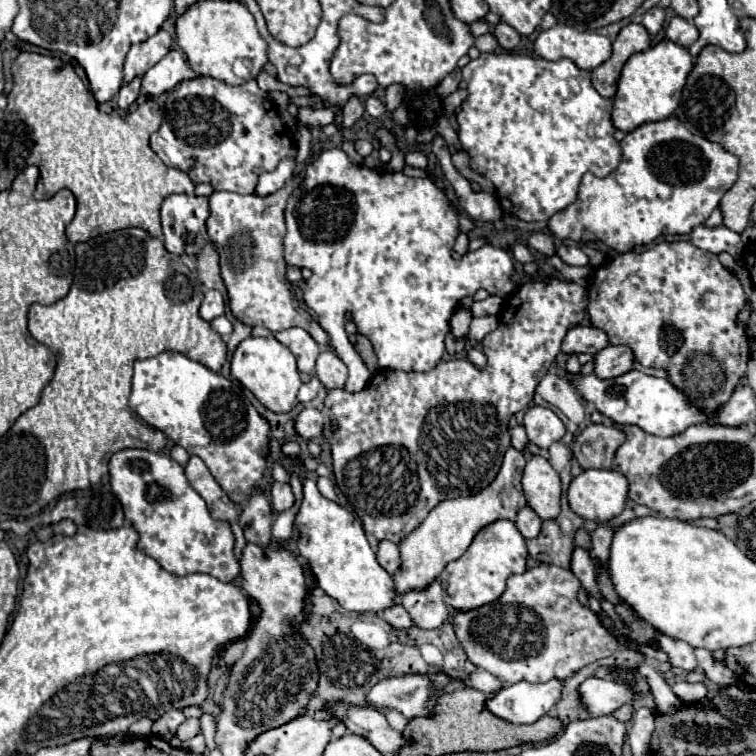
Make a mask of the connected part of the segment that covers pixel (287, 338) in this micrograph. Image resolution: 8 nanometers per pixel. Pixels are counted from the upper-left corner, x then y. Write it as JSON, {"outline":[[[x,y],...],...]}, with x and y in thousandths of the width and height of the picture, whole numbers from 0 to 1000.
{"outline":[[[401,434],[372,437],[372,439],[364,442],[364,447],[388,466],[388,471],[393,474],[396,492],[403,492],[403,495],[414,497],[417,476],[419,476],[422,466],[425,466],[425,458]]]}

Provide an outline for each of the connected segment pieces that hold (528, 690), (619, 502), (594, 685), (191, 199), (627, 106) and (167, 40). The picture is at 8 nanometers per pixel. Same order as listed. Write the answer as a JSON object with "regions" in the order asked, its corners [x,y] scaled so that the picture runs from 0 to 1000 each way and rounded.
{"regions":[[[[726,899],[721,905],[684,902],[663,915],[657,915],[649,926],[644,926],[644,937],[679,958],[705,958],[716,947],[726,944],[729,937],[745,921],[745,902]]],[[[774,622],[766,630],[761,630],[750,648],[753,669],[761,680],[766,680],[771,688],[782,690],[806,690],[811,683],[819,683],[827,672],[832,651],[829,632],[816,622]]],[[[792,897],[774,899],[766,907],[766,915],[776,931],[776,939],[784,947],[808,944],[824,931],[837,931],[843,926],[843,921],[832,913],[832,907],[808,899],[792,899]]],[[[226,257],[218,262],[216,272],[213,272],[213,296],[216,296],[216,323],[221,328],[221,333],[226,336],[247,336],[247,339],[261,339],[269,325],[276,320],[276,310],[274,310],[274,288],[279,283],[276,275],[276,265],[274,262],[263,262],[255,257]]],[[[874,53],[869,61],[861,61],[840,74],[835,74],[824,93],[816,111],[816,124],[811,132],[811,164],[821,175],[837,175],[853,161],[880,159],[885,156],[901,132],[903,111],[914,95],[914,74],[909,63],[890,58],[888,53]]],[[[216,37],[205,48],[194,50],[192,56],[176,58],[165,77],[163,111],[171,111],[179,101],[189,101],[200,87],[205,87],[226,66],[226,58],[229,58],[229,50]]]]}

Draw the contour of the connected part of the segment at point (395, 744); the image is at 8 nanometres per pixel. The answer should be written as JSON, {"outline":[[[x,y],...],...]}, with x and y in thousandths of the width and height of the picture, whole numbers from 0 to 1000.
{"outline":[[[446,929],[438,942],[451,950],[451,955],[459,960],[459,966],[464,966],[467,971],[475,974],[485,974],[485,979],[491,979],[491,984],[496,984],[496,989],[507,997],[525,997],[536,984],[538,976],[520,966],[512,955],[512,950],[488,934],[464,934],[459,929]]]}

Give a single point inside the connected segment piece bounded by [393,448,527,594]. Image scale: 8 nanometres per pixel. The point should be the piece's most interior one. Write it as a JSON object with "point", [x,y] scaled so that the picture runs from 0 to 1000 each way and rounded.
{"point":[589,706]}

